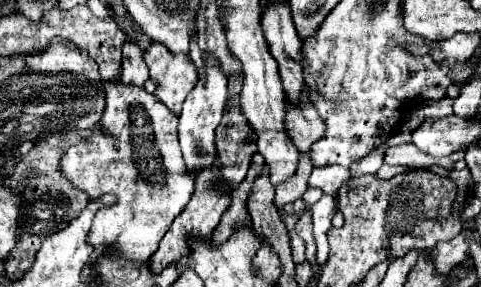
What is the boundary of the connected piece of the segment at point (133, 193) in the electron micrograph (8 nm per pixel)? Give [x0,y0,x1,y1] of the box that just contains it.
[61,83,195,261]

